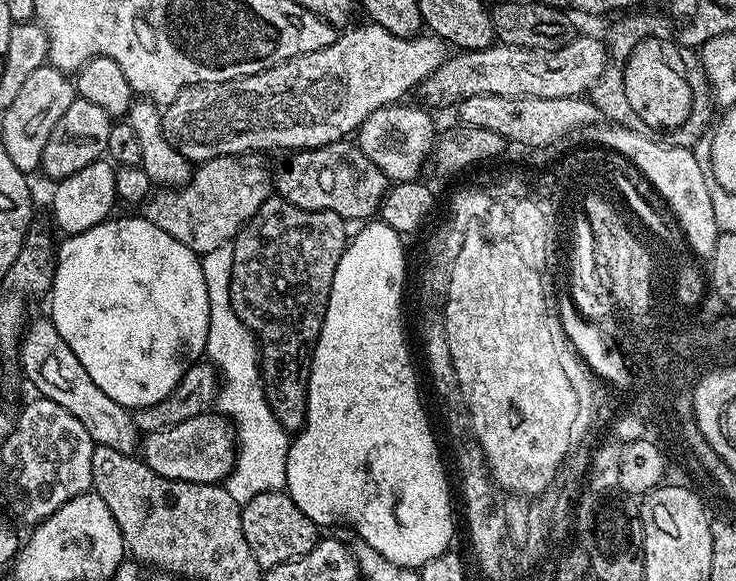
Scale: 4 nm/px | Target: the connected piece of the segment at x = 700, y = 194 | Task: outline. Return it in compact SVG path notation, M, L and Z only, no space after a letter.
M620 130L614 136L616 148L628 148L627 159L636 163L635 170L639 175L647 177L658 192L664 192L670 202L672 218L680 227L684 240L697 257L711 258L714 254L714 242L720 237L720 227L714 218L712 206L712 191L710 184L704 178L704 172L695 154L688 148L683 148L683 143L659 144L650 138L633 137L627 131Z

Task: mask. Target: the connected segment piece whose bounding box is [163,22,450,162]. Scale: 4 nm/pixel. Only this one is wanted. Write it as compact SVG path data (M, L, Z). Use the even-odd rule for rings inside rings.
M368 22L365 25L365 28L349 27L341 31L330 46L290 58L256 76L187 89L163 109L169 142L191 162L213 160L219 156L240 158L243 152L264 152L267 148L321 148L323 144L351 137L361 122L374 114L374 110L403 101L407 97L404 95L415 84L422 83L427 76L429 79L449 59L449 49L438 36L395 36L377 24Z

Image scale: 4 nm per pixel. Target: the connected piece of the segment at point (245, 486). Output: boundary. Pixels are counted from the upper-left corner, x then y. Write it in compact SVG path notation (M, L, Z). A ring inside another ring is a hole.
M231 243L223 244L222 247L216 247L214 250L205 253L201 257L201 264L203 266L203 277L206 281L206 288L207 288L207 297L210 298L210 325L209 329L207 330L207 346L205 348L205 355L207 359L211 362L212 366L217 370L220 383L218 386L218 391L214 396L214 408L217 413L221 417L227 418L229 416L230 419L236 423L236 428L234 426L234 440L238 447L235 449L235 463L232 466L232 471L228 473L226 477L226 487L228 489L228 493L230 494L230 498L234 498L236 503L243 506L250 503L256 496L260 494L266 494L267 492L278 492L281 491L286 485L286 458L288 457L288 446L290 443L290 434L284 429L274 410L272 409L271 405L268 404L268 395L264 391L263 385L263 375L262 375L262 365L260 362L260 353L259 353L259 341L257 335L253 332L253 330L245 325L243 320L237 316L237 312L233 309L232 299L230 298L229 294L229 286L230 282L232 281L232 274L233 274L233 248Z

